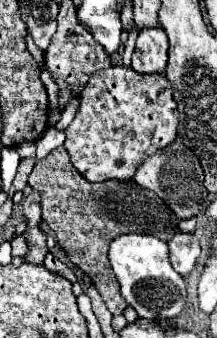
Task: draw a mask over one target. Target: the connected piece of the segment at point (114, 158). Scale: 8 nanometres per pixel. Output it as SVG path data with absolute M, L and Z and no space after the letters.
M115 65L105 71L93 73L87 87L81 93L81 105L73 123L65 129L65 149L77 171L91 183L99 181L127 181L133 179L141 161L147 161L153 153L165 149L177 137L179 111L173 101L173 87L165 73L137 73L131 67Z

